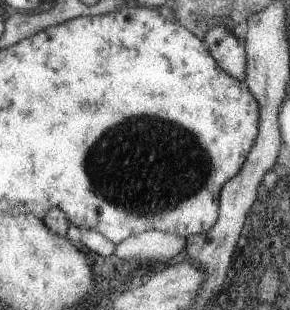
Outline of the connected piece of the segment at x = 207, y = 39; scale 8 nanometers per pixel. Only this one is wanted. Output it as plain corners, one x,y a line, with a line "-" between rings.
215,25
208,28
202,42
207,46
217,67
243,84
246,64
243,41
229,33
227,27

